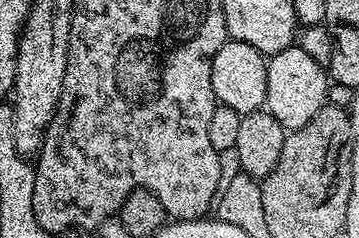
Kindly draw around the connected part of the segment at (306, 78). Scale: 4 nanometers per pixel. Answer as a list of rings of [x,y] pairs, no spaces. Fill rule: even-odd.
[[[292,43],[289,48],[280,53],[270,54],[267,63],[267,103],[266,112],[281,123],[284,130],[300,129],[321,111],[321,107],[328,104],[327,91],[329,73],[326,68],[313,63],[313,58],[305,55],[298,44]]]

